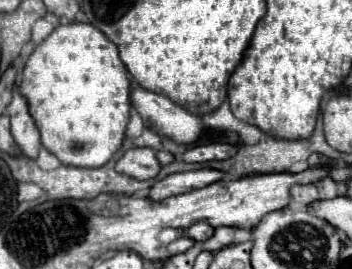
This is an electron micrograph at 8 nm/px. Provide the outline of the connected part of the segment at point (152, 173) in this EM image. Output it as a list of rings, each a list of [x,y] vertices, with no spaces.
[[[148,147],[130,149],[118,159],[116,171],[128,177],[146,181],[146,179],[154,179],[160,173],[160,163],[156,159],[156,153]]]

